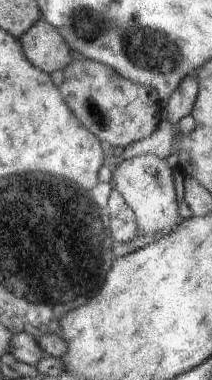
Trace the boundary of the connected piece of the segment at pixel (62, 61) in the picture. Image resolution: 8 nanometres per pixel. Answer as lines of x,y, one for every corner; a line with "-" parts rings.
41,18
19,38
24,56
44,72
64,70
70,62
70,48
58,29

